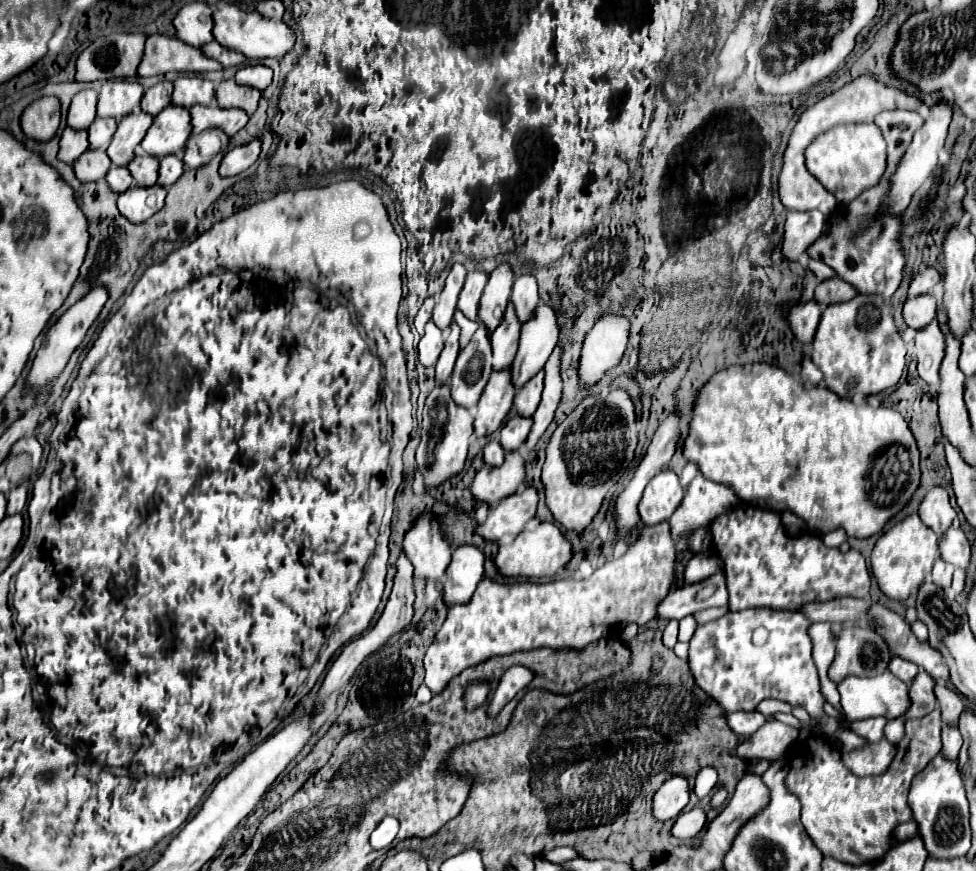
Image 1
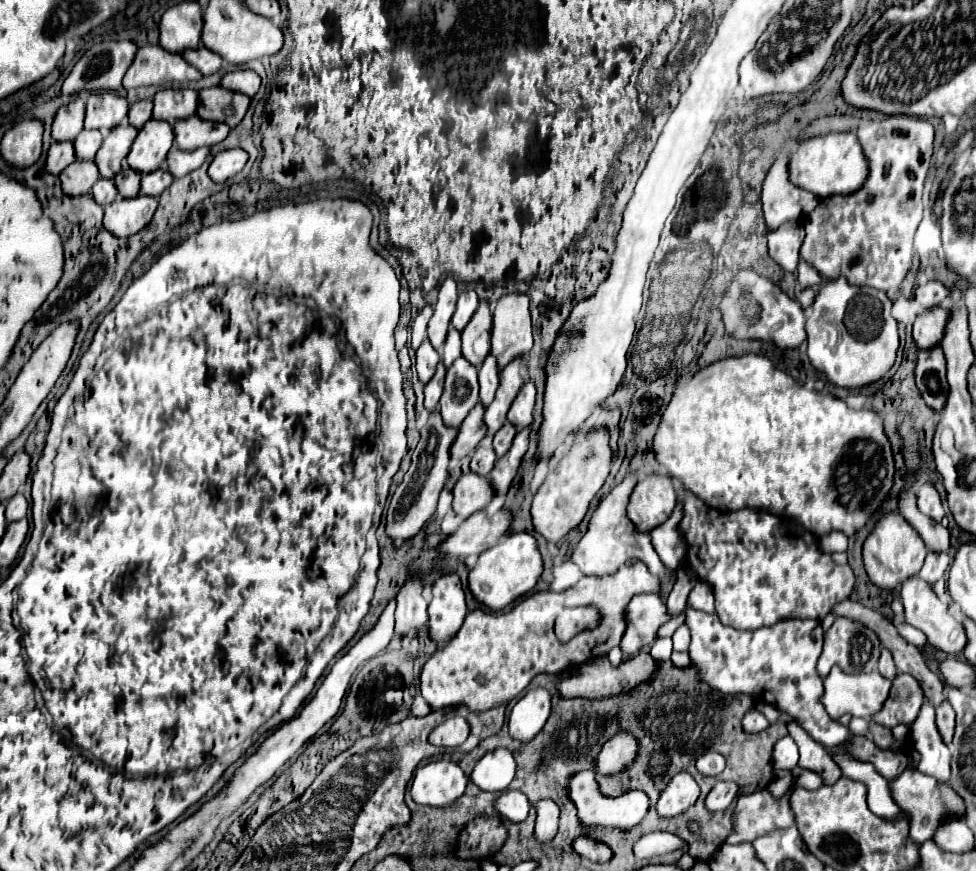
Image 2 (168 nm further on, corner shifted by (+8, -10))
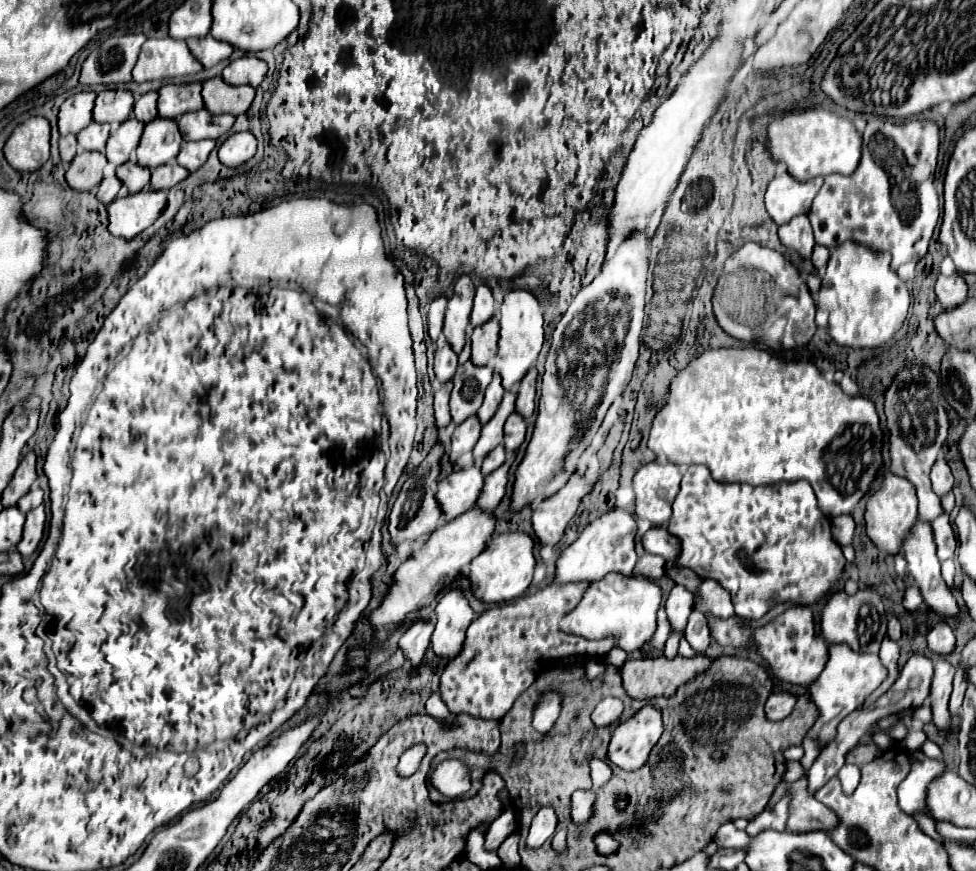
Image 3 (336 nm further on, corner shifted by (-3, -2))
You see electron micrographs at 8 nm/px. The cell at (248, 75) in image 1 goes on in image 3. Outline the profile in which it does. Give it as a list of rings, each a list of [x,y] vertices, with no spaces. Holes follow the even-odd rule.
[[[241,57],[231,61],[225,69],[223,69],[223,79],[231,85],[251,85],[257,87],[267,73],[267,65],[265,61],[257,59],[257,57]]]

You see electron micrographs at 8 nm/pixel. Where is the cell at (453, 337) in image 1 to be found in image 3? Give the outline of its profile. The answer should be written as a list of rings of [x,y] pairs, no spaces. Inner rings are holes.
[[[445,383],[441,385],[441,389],[435,393],[435,425],[437,429],[445,429],[451,423],[451,415],[449,415],[449,395],[451,395],[453,383]]]

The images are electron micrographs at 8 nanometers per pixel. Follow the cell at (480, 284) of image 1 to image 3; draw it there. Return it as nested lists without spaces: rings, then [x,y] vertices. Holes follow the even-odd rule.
[[[479,285],[477,287],[477,295],[475,295],[475,305],[473,305],[473,313],[471,313],[471,325],[483,325],[487,323],[491,317],[497,317],[497,309],[495,309],[495,299],[493,293],[487,285]]]

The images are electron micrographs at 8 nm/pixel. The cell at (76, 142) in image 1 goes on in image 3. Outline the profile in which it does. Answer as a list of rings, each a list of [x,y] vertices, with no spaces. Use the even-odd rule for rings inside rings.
[[[67,135],[67,137],[59,139],[59,155],[61,155],[63,165],[71,163],[71,159],[77,155],[77,151],[79,151],[79,147],[77,147],[75,135]]]

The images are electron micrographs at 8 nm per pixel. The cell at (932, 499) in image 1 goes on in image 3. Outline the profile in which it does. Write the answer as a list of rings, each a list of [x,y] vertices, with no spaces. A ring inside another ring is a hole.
[[[941,457],[935,461],[933,469],[931,469],[931,481],[933,481],[933,491],[937,495],[945,495],[951,491],[953,487],[953,473],[947,465],[947,461]]]

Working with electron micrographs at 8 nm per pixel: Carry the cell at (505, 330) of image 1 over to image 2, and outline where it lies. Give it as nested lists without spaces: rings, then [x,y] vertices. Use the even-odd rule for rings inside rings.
[[[488,355],[484,359],[484,365],[480,367],[480,373],[478,373],[478,381],[480,381],[480,401],[484,405],[490,405],[492,399],[494,399],[494,393],[498,389],[498,365],[496,365],[496,359],[492,355]]]

